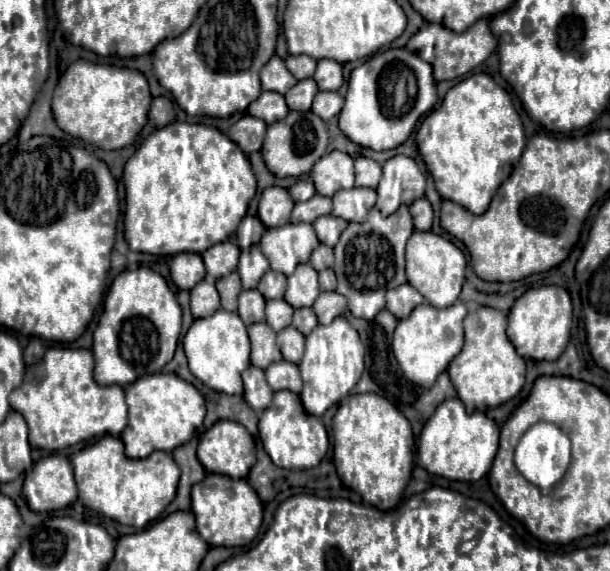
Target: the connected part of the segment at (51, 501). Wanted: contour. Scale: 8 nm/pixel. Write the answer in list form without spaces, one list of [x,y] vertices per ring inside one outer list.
[[[63,456],[41,458],[25,476],[23,496],[35,512],[53,512],[73,504],[77,486],[71,462]]]

